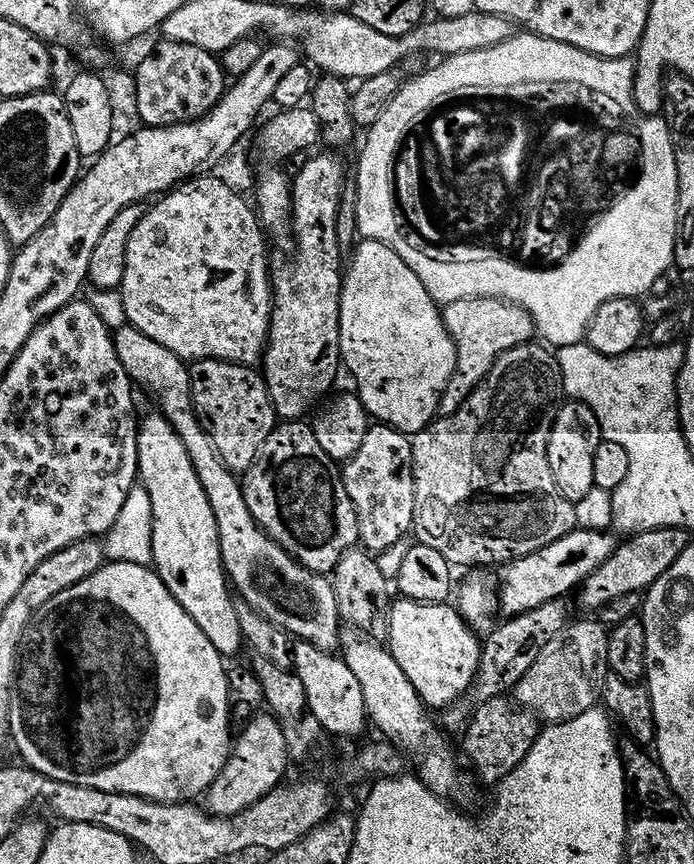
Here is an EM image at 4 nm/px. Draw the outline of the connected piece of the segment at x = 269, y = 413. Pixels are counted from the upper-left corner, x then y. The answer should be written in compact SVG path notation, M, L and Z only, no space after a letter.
M202 360L191 369L192 405L196 408L196 414L200 418L200 423L204 425L205 432L212 438L217 456L233 474L244 474L252 467L263 449L263 444L278 427L278 408L273 397L272 400L268 397L263 382L254 373L243 372L240 368L243 367L219 360Z

